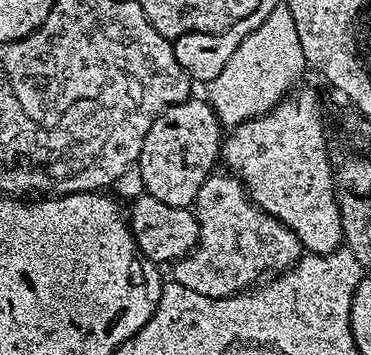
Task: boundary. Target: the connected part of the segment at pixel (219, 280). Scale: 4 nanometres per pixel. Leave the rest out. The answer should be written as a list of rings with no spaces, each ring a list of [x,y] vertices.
[[[213,174],[206,182],[202,182],[202,190],[198,190],[198,198],[194,205],[196,221],[200,227],[200,240],[188,255],[171,265],[171,283],[186,286],[186,290],[194,290],[197,294],[206,294],[206,298],[226,298],[247,292],[259,285],[265,278],[273,274],[285,272],[291,268],[302,255],[298,238],[278,218],[266,214],[248,197],[244,185],[231,174]]]

